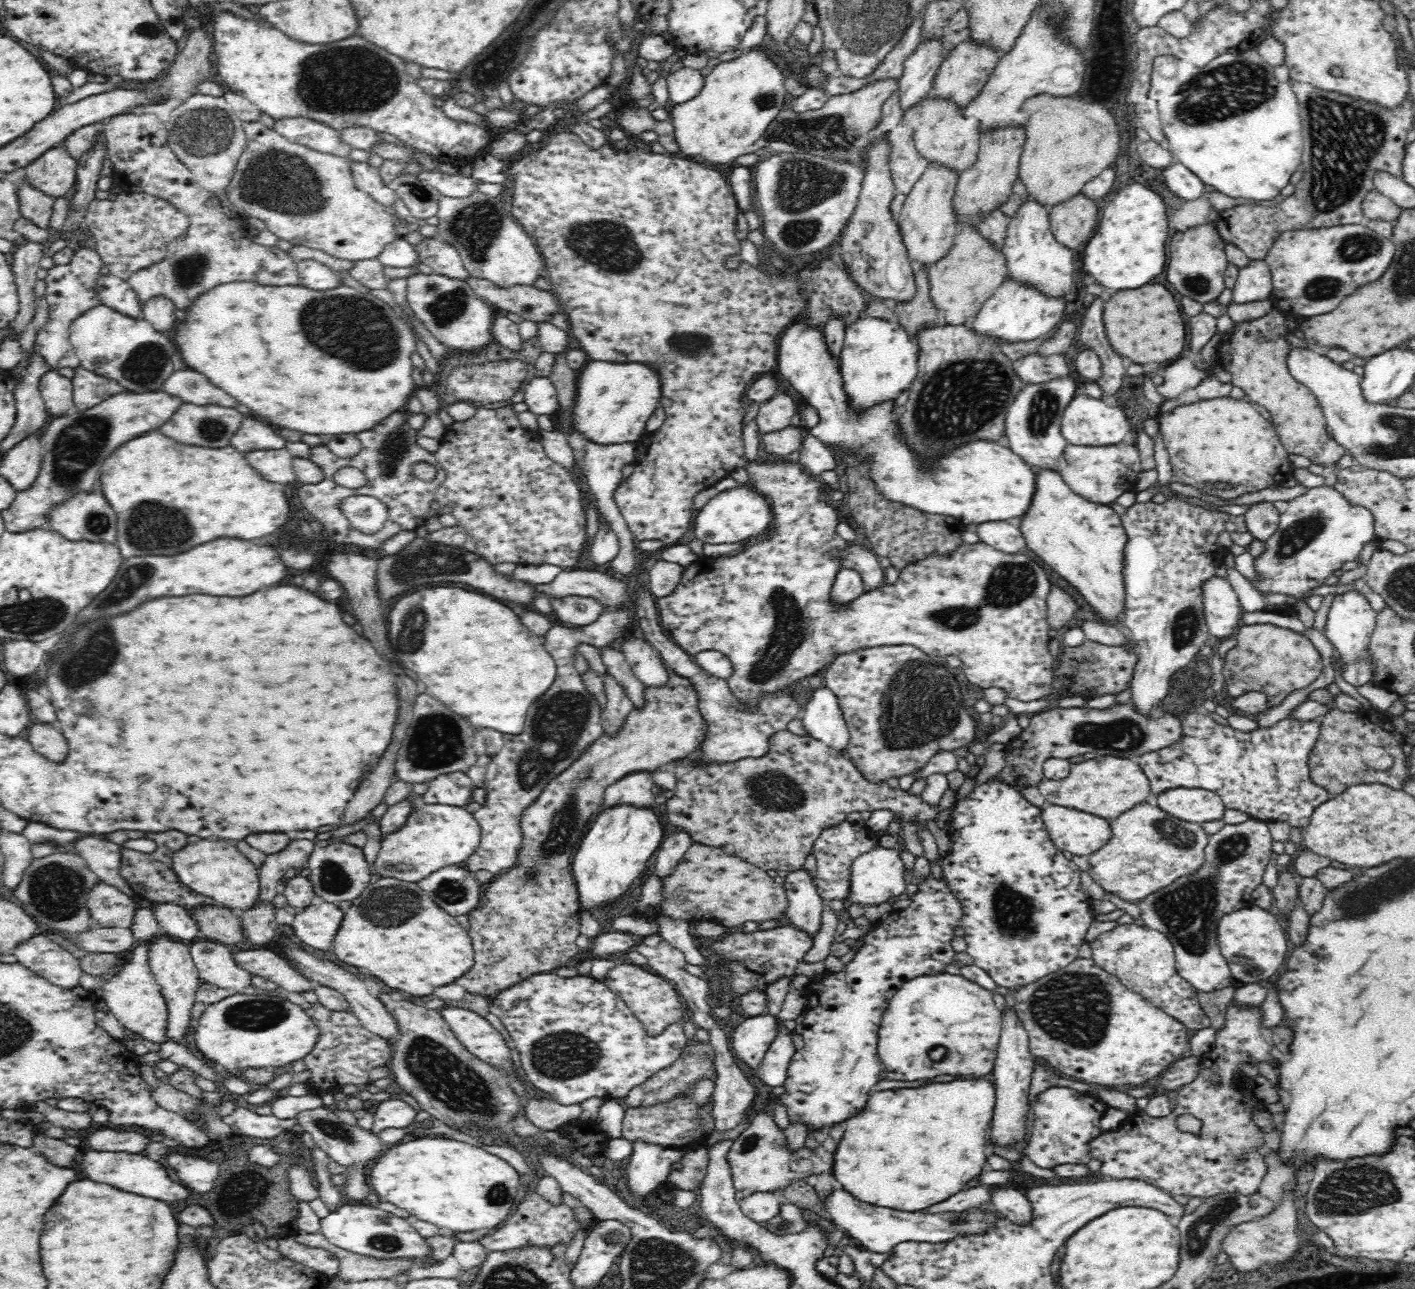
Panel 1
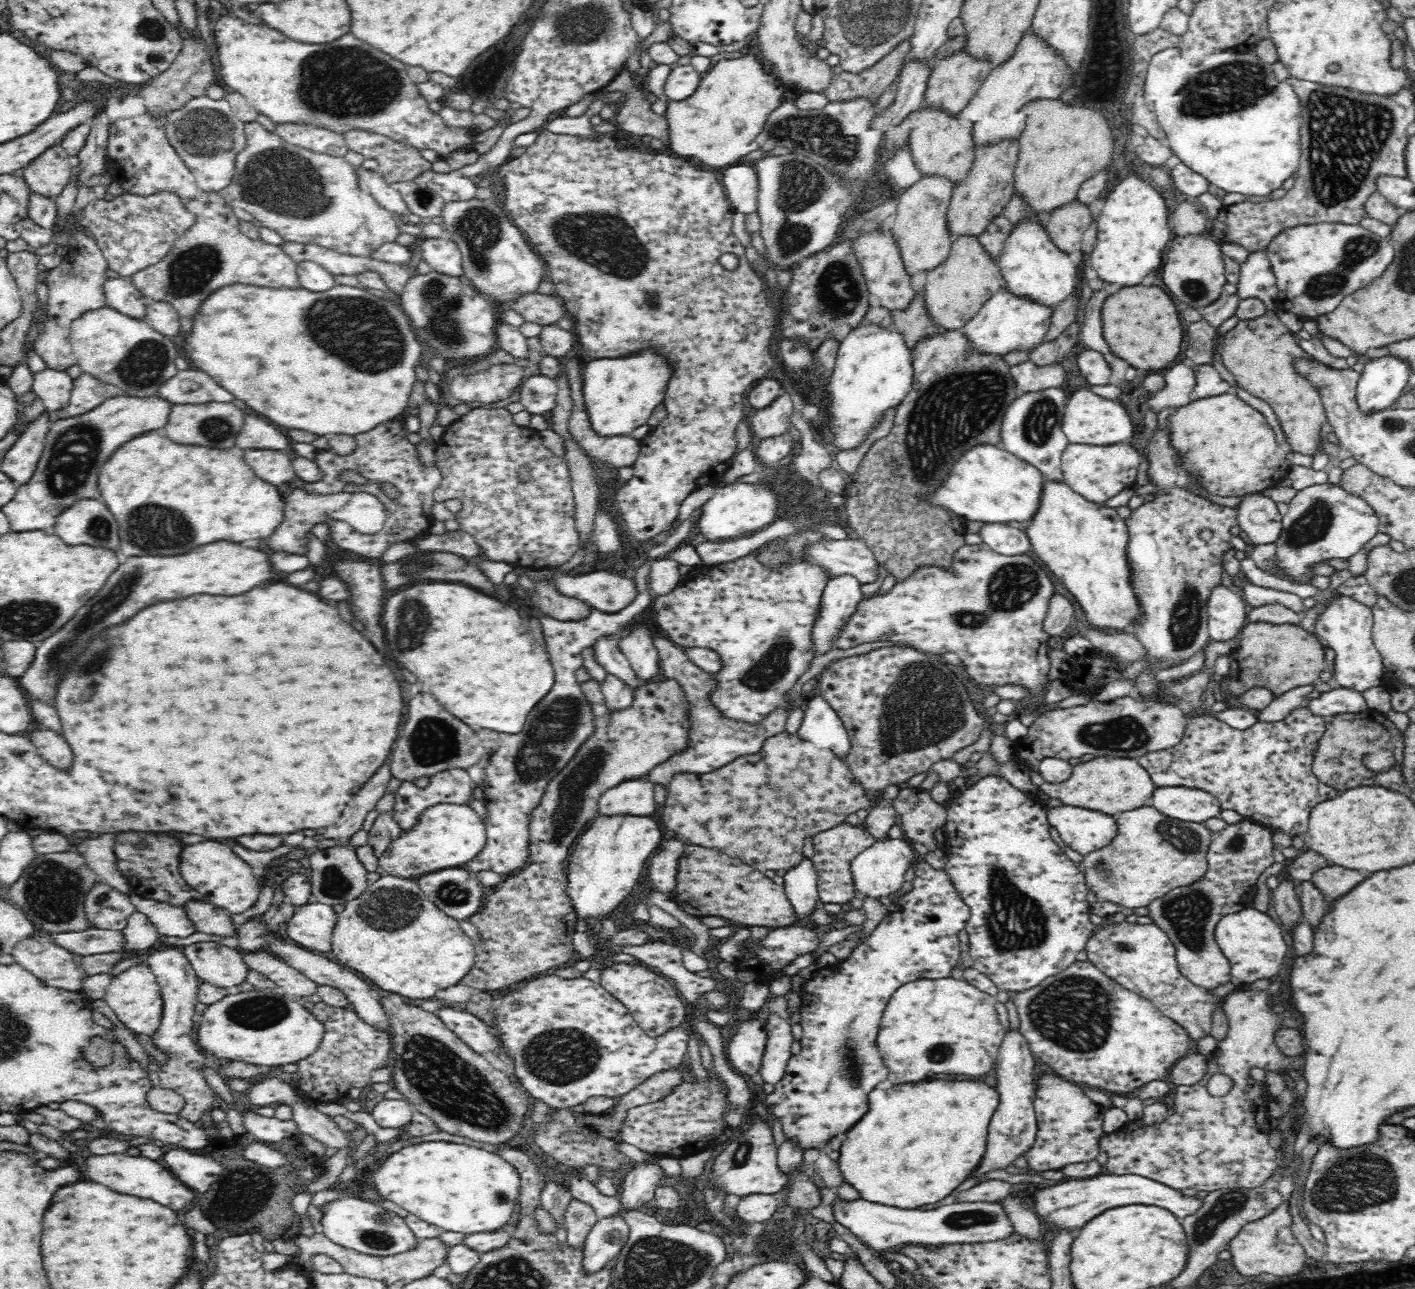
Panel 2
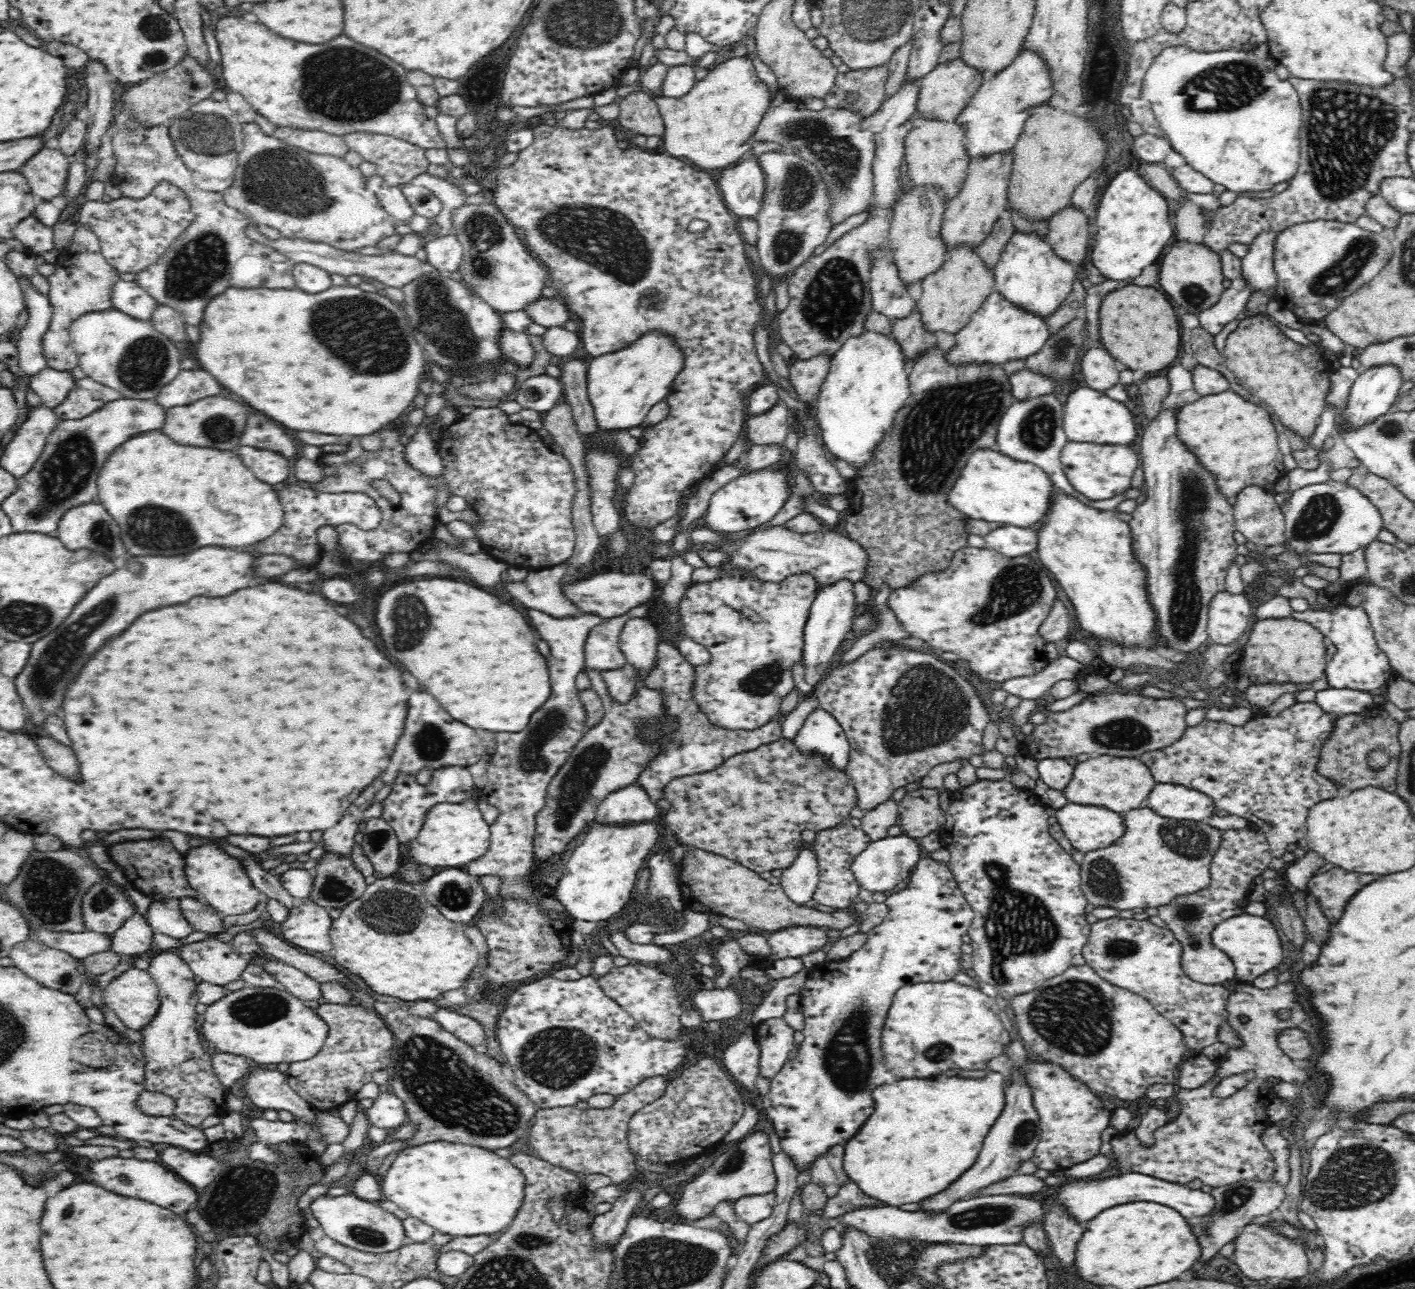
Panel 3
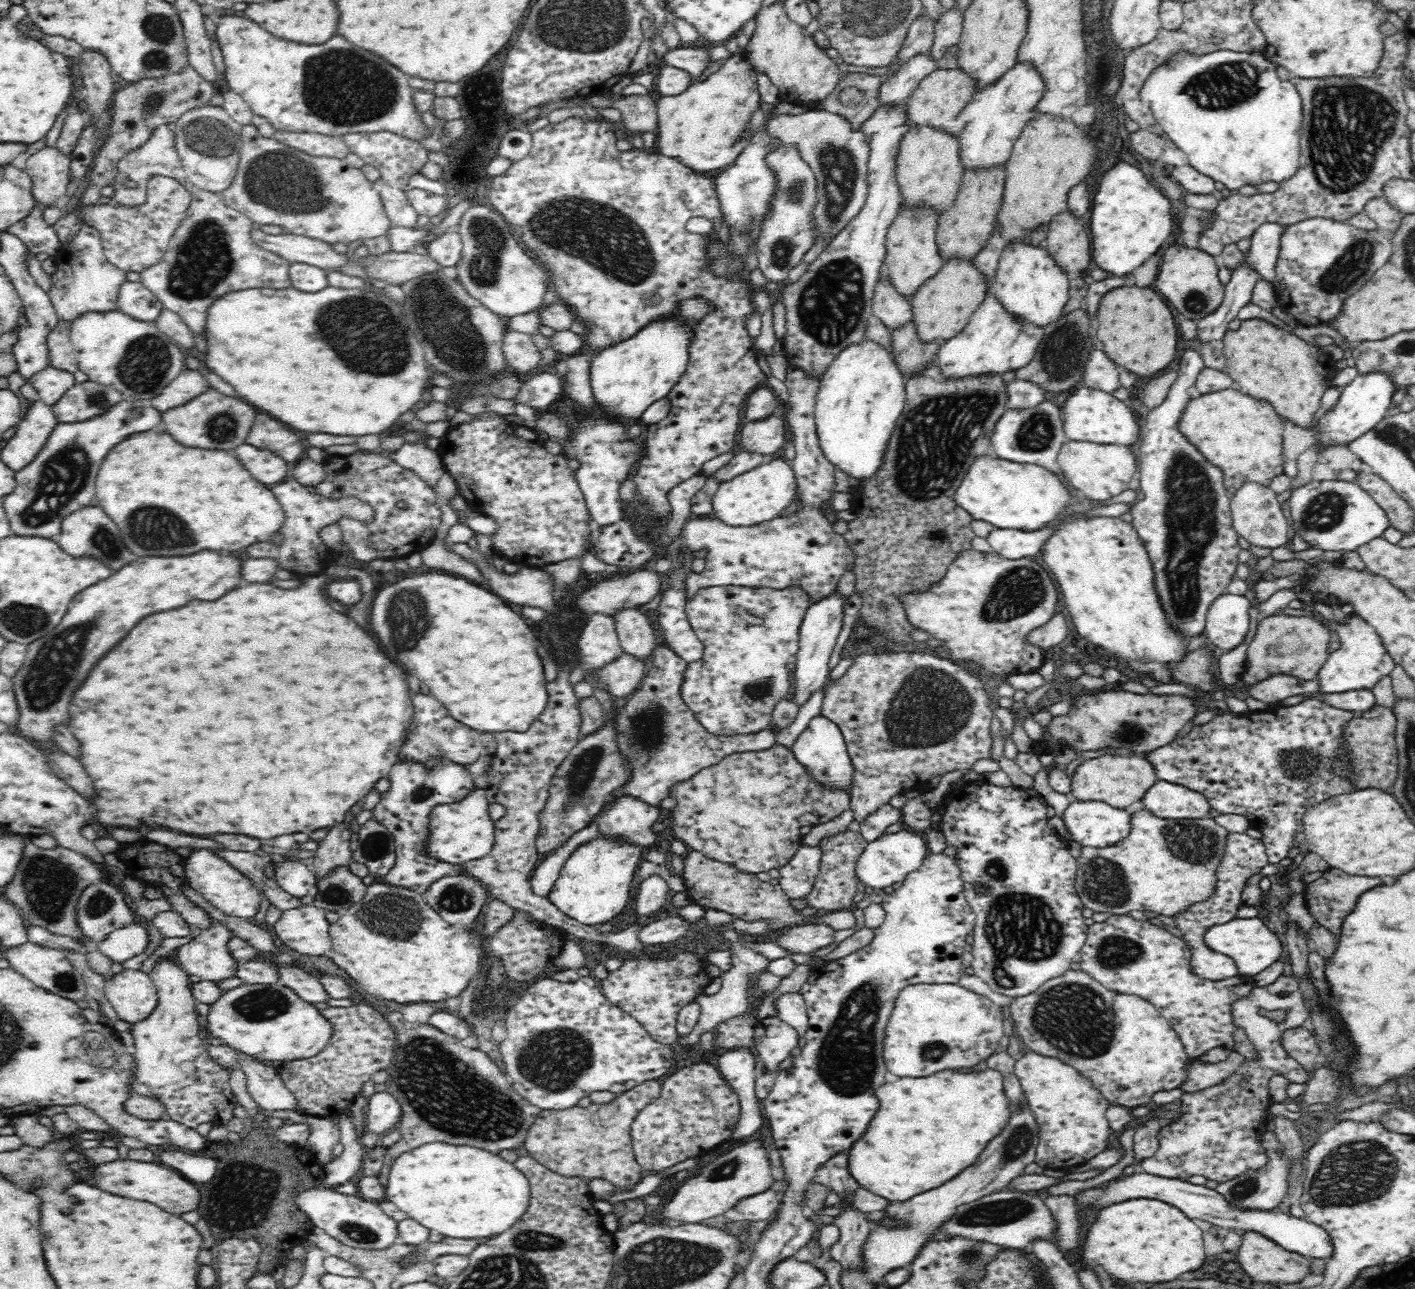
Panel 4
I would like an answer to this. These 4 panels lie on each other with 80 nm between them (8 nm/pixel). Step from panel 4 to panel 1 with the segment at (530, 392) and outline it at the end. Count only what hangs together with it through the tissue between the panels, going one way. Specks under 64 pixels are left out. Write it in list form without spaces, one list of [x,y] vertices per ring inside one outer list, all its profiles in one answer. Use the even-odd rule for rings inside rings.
[[[534,376],[522,385],[524,401],[528,410],[537,416],[554,413],[558,408],[557,390],[550,377]]]

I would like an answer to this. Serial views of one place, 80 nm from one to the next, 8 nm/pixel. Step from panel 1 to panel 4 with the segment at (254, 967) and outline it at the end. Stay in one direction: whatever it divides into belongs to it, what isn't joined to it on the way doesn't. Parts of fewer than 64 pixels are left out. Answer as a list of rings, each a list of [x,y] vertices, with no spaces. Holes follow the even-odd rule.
[[[300,965],[278,966],[279,982],[296,991],[306,1002],[320,1004],[328,1002],[330,995],[316,977],[304,971]]]

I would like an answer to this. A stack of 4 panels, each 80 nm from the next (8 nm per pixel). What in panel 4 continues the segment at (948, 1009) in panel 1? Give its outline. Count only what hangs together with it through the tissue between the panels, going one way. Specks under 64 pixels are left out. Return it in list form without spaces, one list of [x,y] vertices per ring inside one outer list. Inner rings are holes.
[[[959,984],[912,985],[900,990],[884,1040],[884,1062],[894,1076],[928,1076],[946,1068],[970,1070],[996,1053],[1004,1036],[1000,1006]],[[940,1040],[954,1050],[942,1050]]]

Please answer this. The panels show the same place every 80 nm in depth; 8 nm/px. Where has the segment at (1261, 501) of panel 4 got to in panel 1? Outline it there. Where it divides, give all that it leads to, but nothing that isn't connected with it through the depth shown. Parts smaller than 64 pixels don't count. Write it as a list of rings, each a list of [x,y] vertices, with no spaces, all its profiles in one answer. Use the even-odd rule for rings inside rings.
[[[1256,502],[1250,504],[1244,512],[1244,522],[1254,540],[1266,542],[1276,534],[1280,526],[1280,516],[1272,502]]]

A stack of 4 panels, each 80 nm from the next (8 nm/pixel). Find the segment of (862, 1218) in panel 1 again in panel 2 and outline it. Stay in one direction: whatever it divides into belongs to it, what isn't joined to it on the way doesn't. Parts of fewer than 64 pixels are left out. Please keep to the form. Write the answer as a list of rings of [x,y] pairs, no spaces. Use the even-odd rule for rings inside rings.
[[[866,1199],[833,1202],[835,1219],[860,1238],[874,1253],[879,1254],[898,1244],[928,1245],[984,1244],[1000,1242],[1015,1232],[1002,1201],[954,1201],[934,1209],[903,1209]]]

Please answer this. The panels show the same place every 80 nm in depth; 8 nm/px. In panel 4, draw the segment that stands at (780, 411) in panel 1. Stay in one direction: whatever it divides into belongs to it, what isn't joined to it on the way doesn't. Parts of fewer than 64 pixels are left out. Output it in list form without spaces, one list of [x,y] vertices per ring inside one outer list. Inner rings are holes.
[[[781,410],[781,415],[779,415],[779,412],[772,414],[772,416],[768,416],[766,420],[758,420],[758,422],[747,422],[740,428],[740,440],[738,440],[738,446],[735,448],[736,454],[738,452],[740,453],[752,453],[752,454],[762,454],[766,456],[773,456],[778,454],[780,449],[784,447],[784,434],[786,430],[784,429],[785,422],[784,422],[784,417],[782,416],[782,411]]]

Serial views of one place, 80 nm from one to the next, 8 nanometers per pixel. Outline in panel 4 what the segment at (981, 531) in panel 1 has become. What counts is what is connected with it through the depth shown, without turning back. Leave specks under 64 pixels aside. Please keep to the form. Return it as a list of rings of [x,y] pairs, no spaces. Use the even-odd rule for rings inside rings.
[[[1048,525],[1042,530],[1032,533],[1020,530],[994,529],[987,536],[987,541],[992,546],[993,552],[1000,554],[1007,560],[1030,559],[1030,556],[1040,554],[1046,545],[1046,540],[1056,534],[1056,526]]]

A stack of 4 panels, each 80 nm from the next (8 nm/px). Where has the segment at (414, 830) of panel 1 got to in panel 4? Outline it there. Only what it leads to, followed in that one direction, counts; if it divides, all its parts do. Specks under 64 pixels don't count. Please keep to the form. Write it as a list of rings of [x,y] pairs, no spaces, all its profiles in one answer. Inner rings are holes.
[[[483,784],[469,792],[463,799],[452,804],[440,804],[432,810],[431,834],[428,853],[444,862],[466,863],[475,861],[492,852],[496,844],[496,826],[490,818],[490,801]]]

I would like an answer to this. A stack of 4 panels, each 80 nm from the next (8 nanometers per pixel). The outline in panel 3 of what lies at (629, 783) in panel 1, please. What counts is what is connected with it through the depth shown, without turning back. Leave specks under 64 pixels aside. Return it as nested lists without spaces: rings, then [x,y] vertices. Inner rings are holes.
[[[635,783],[612,792],[600,804],[595,821],[600,826],[638,827],[654,823],[660,808]]]

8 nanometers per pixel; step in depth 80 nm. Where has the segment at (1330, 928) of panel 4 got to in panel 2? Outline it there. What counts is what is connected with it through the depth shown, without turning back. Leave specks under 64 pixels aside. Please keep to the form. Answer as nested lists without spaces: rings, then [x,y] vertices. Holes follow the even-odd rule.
[[[1327,865],[1315,871],[1309,881],[1322,893],[1328,910],[1334,908],[1336,901],[1355,889],[1358,884],[1362,884],[1364,878],[1368,876],[1372,874],[1362,874],[1341,866]]]

